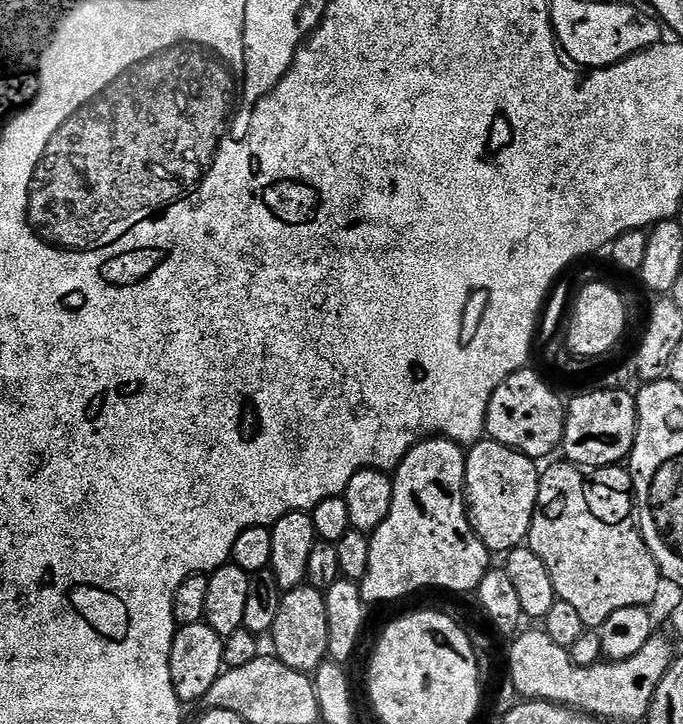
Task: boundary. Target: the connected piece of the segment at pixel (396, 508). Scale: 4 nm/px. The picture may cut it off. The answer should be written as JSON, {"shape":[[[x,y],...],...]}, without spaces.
{"shape":[[[445,436],[413,446],[394,470],[394,502],[390,514],[370,536],[370,566],[359,581],[369,605],[400,600],[423,588],[475,593],[490,571],[490,553],[472,527],[464,479],[465,449]]]}

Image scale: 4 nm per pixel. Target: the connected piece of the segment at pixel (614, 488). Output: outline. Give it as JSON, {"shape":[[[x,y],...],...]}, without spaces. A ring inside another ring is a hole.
{"shape":[[[563,462],[564,464],[556,464],[553,468],[544,468],[540,478],[540,493],[538,494],[538,502],[536,503],[536,513],[532,519],[532,525],[528,531],[527,547],[534,550],[534,554],[538,554],[538,558],[542,558],[542,562],[546,562],[546,570],[550,570],[550,582],[554,582],[554,590],[556,591],[556,599],[562,602],[570,602],[570,606],[578,609],[578,614],[582,618],[585,629],[598,630],[606,622],[606,618],[610,618],[610,614],[614,614],[614,610],[626,610],[627,608],[643,608],[652,606],[656,600],[656,595],[660,592],[660,584],[662,585],[662,577],[660,568],[656,565],[656,560],[650,554],[650,550],[644,541],[644,535],[640,532],[638,523],[638,505],[634,499],[632,490],[632,473],[624,466],[613,466],[610,468],[594,468],[585,470],[578,464],[571,462]]]}

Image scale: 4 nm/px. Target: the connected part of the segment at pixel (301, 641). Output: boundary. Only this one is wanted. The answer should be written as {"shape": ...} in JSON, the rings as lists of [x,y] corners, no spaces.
{"shape":[[[301,586],[281,595],[278,618],[270,633],[271,651],[291,670],[312,674],[321,663],[329,659],[330,631],[327,626],[326,600],[321,589],[311,586]]]}

